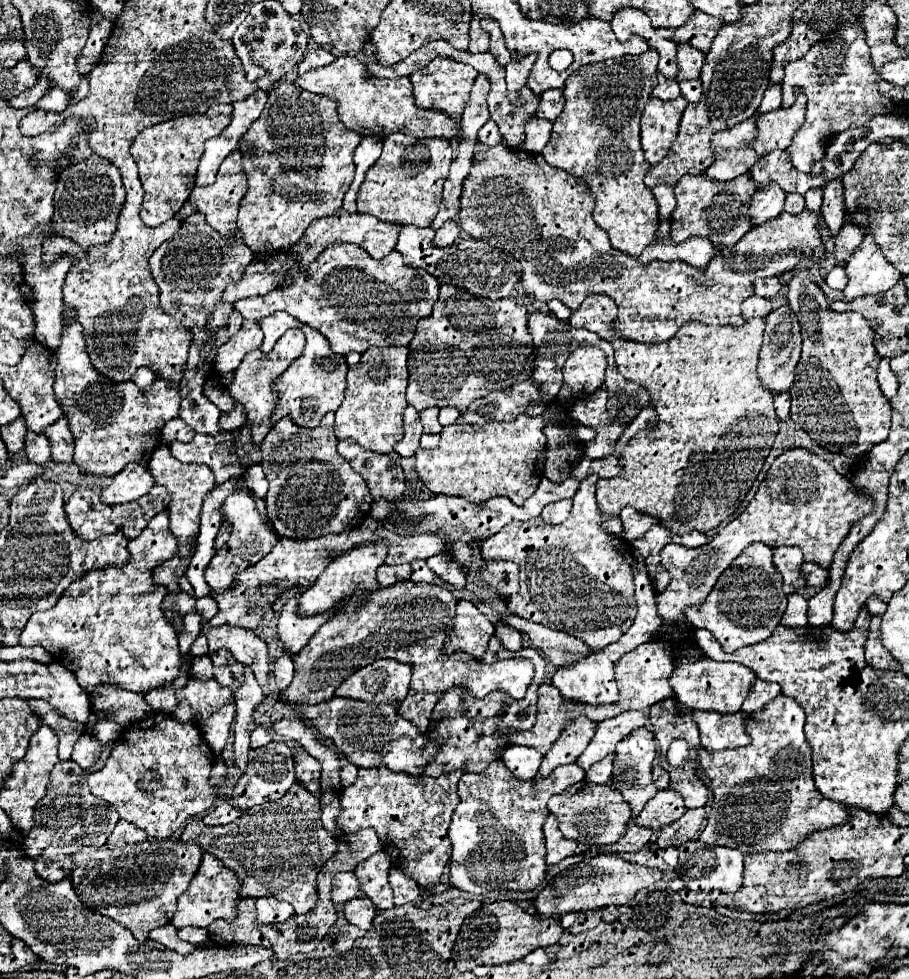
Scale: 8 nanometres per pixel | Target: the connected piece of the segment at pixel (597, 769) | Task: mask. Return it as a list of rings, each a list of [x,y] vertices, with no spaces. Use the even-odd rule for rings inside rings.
[[[610,753],[608,757],[604,757],[602,761],[598,761],[596,765],[592,765],[586,771],[586,779],[588,783],[608,783],[610,775],[612,775],[612,761],[614,761],[614,753]]]

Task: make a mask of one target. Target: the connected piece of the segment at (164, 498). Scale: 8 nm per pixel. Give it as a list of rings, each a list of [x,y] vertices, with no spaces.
[[[82,485],[66,503],[66,519],[72,527],[72,531],[76,531],[76,535],[82,541],[94,541],[102,535],[110,535],[110,533],[122,533],[128,541],[136,539],[140,535],[140,531],[150,523],[150,519],[154,515],[158,515],[160,511],[166,511],[170,507],[170,495],[164,487],[156,485],[152,487],[152,491],[148,495],[144,495],[144,499],[132,501],[132,503],[122,503],[116,507],[108,507],[104,503],[100,503],[100,487],[92,487],[92,485]]]

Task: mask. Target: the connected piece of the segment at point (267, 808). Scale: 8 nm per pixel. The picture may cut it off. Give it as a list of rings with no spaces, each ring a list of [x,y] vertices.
[[[294,783],[284,799],[252,807],[228,825],[208,827],[200,819],[192,819],[180,839],[200,845],[206,853],[232,869],[242,881],[242,897],[276,897],[288,901],[294,911],[302,915],[316,905],[318,871],[338,851],[338,837],[322,827],[320,815],[320,801],[300,787],[300,783]]]

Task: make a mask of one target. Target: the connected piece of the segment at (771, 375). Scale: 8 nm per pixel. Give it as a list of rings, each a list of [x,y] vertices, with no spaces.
[[[788,305],[772,311],[766,319],[766,331],[764,331],[764,343],[760,349],[760,361],[758,361],[758,377],[764,389],[768,389],[772,395],[790,391],[794,381],[794,369],[800,359],[800,331],[798,331],[798,319],[792,315],[792,309]]]

